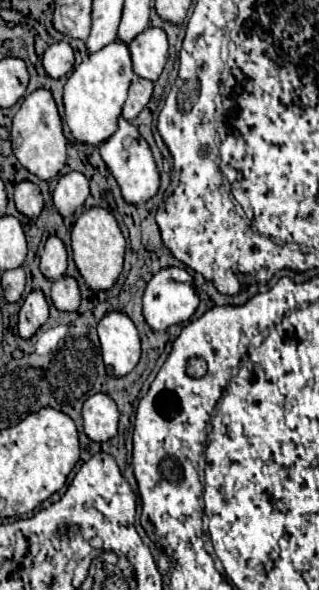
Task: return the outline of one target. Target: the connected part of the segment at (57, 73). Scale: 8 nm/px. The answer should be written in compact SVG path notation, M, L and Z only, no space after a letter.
M61 40L51 44L43 54L43 66L51 78L61 78L73 68L73 48L69 42Z

